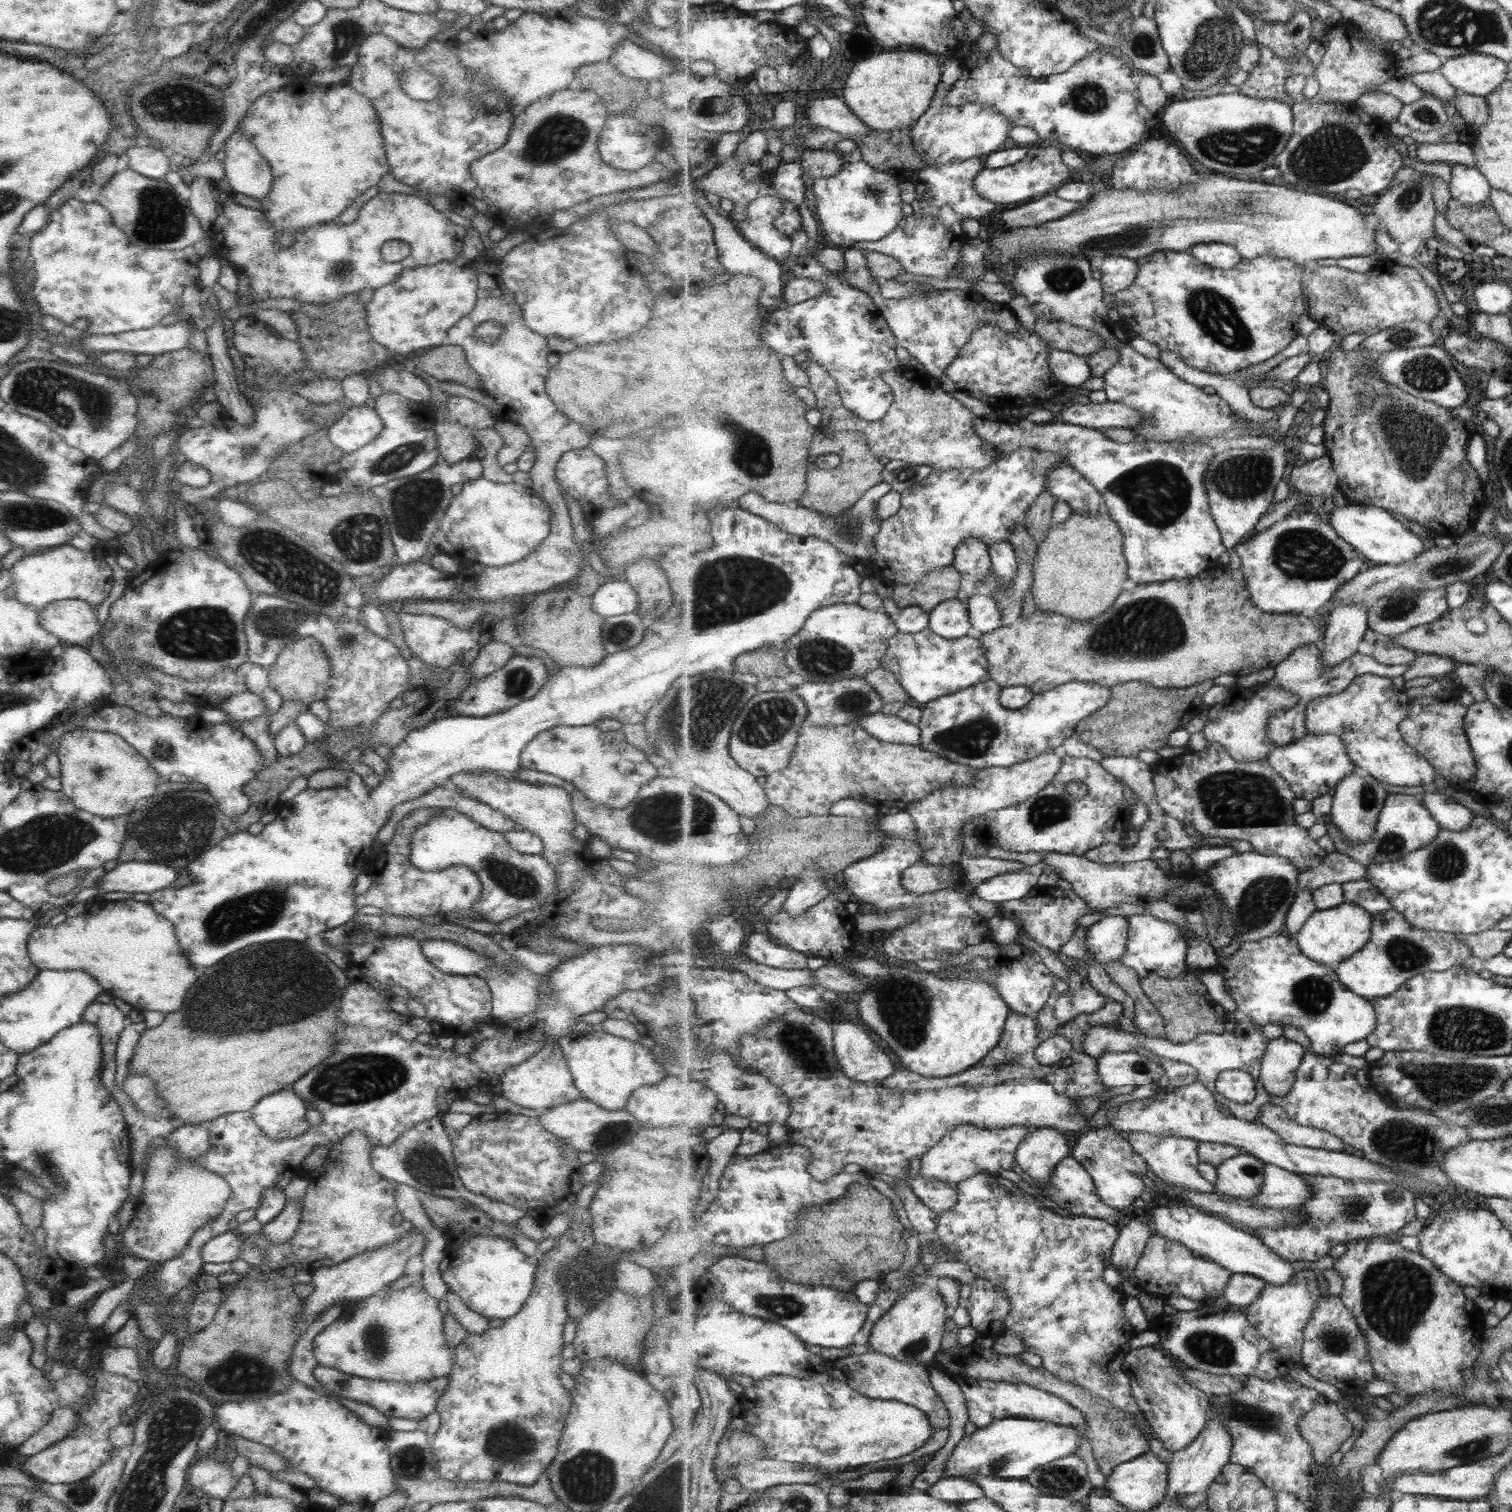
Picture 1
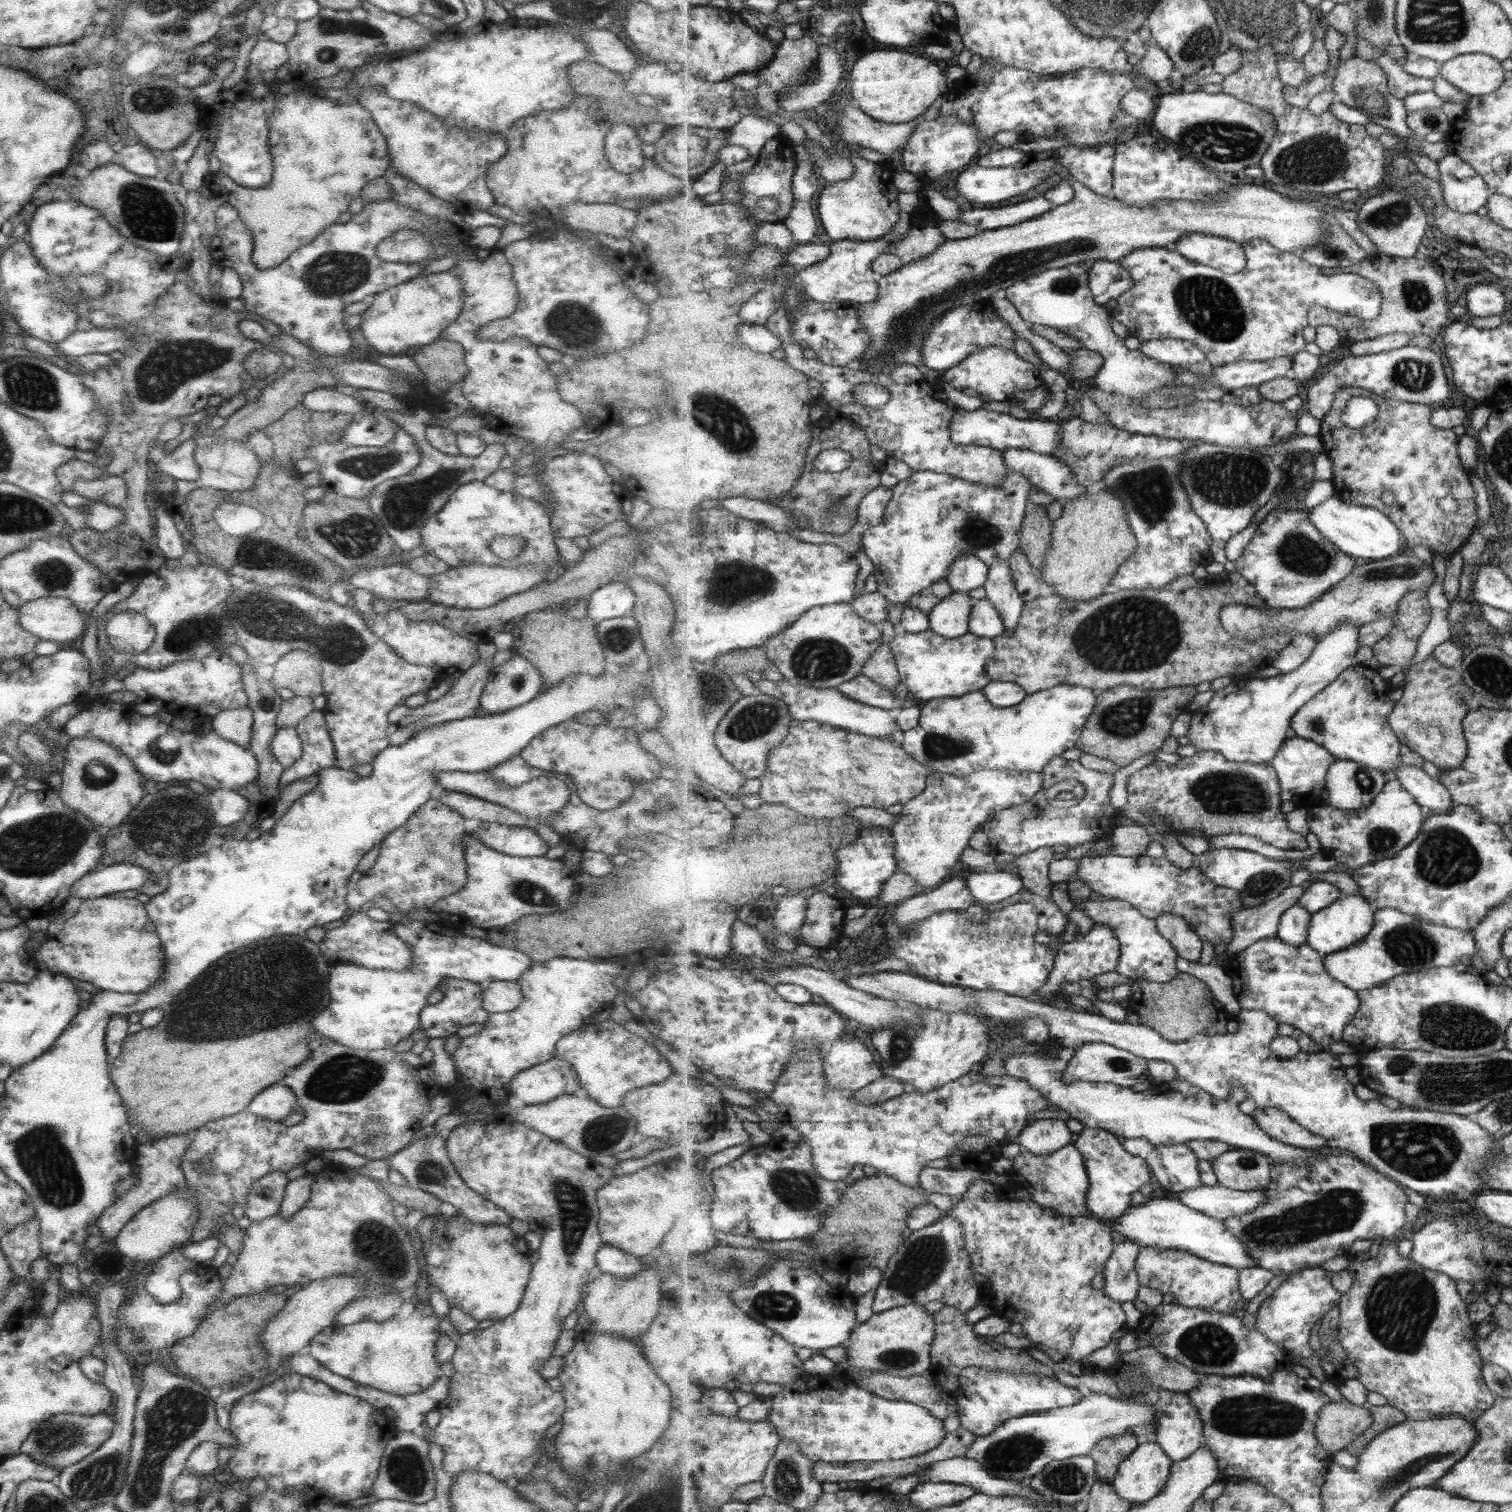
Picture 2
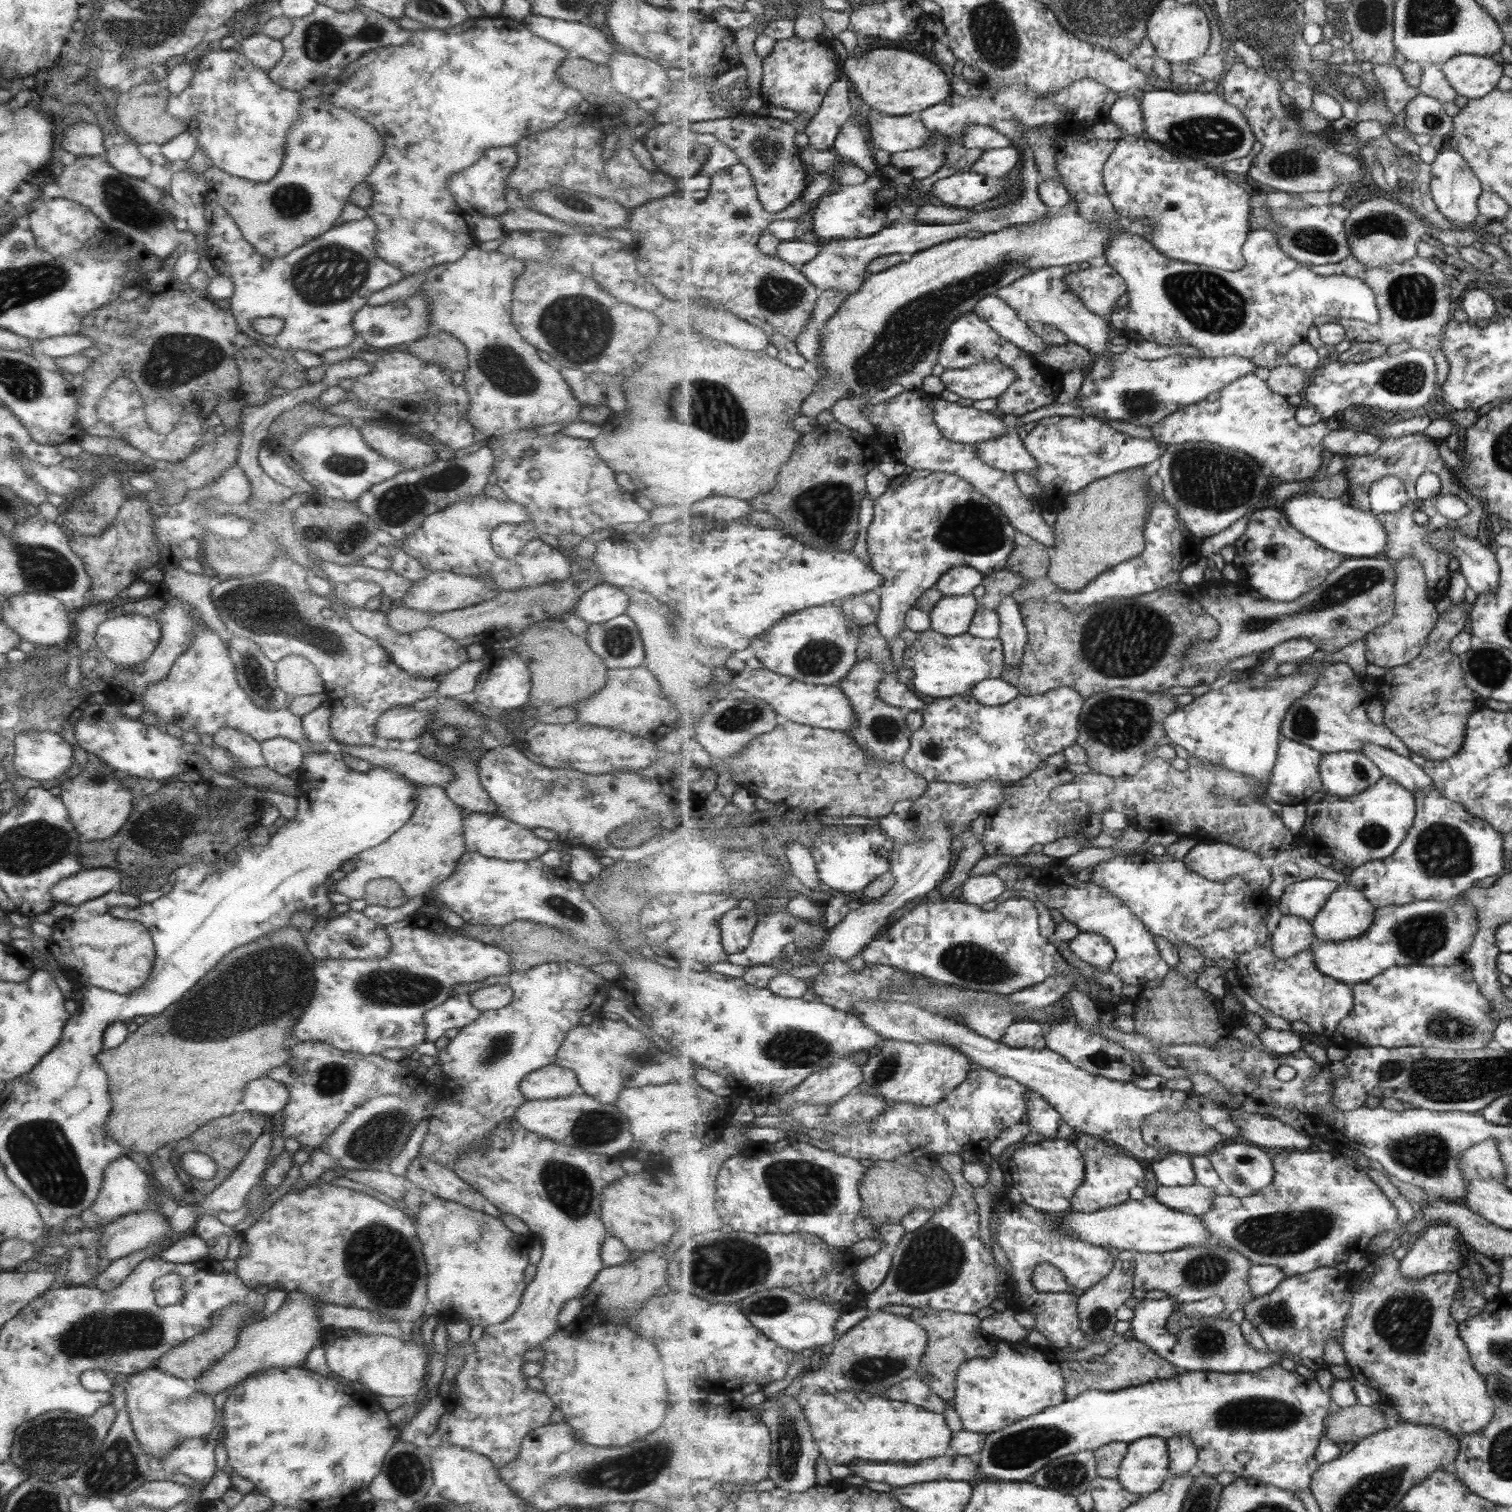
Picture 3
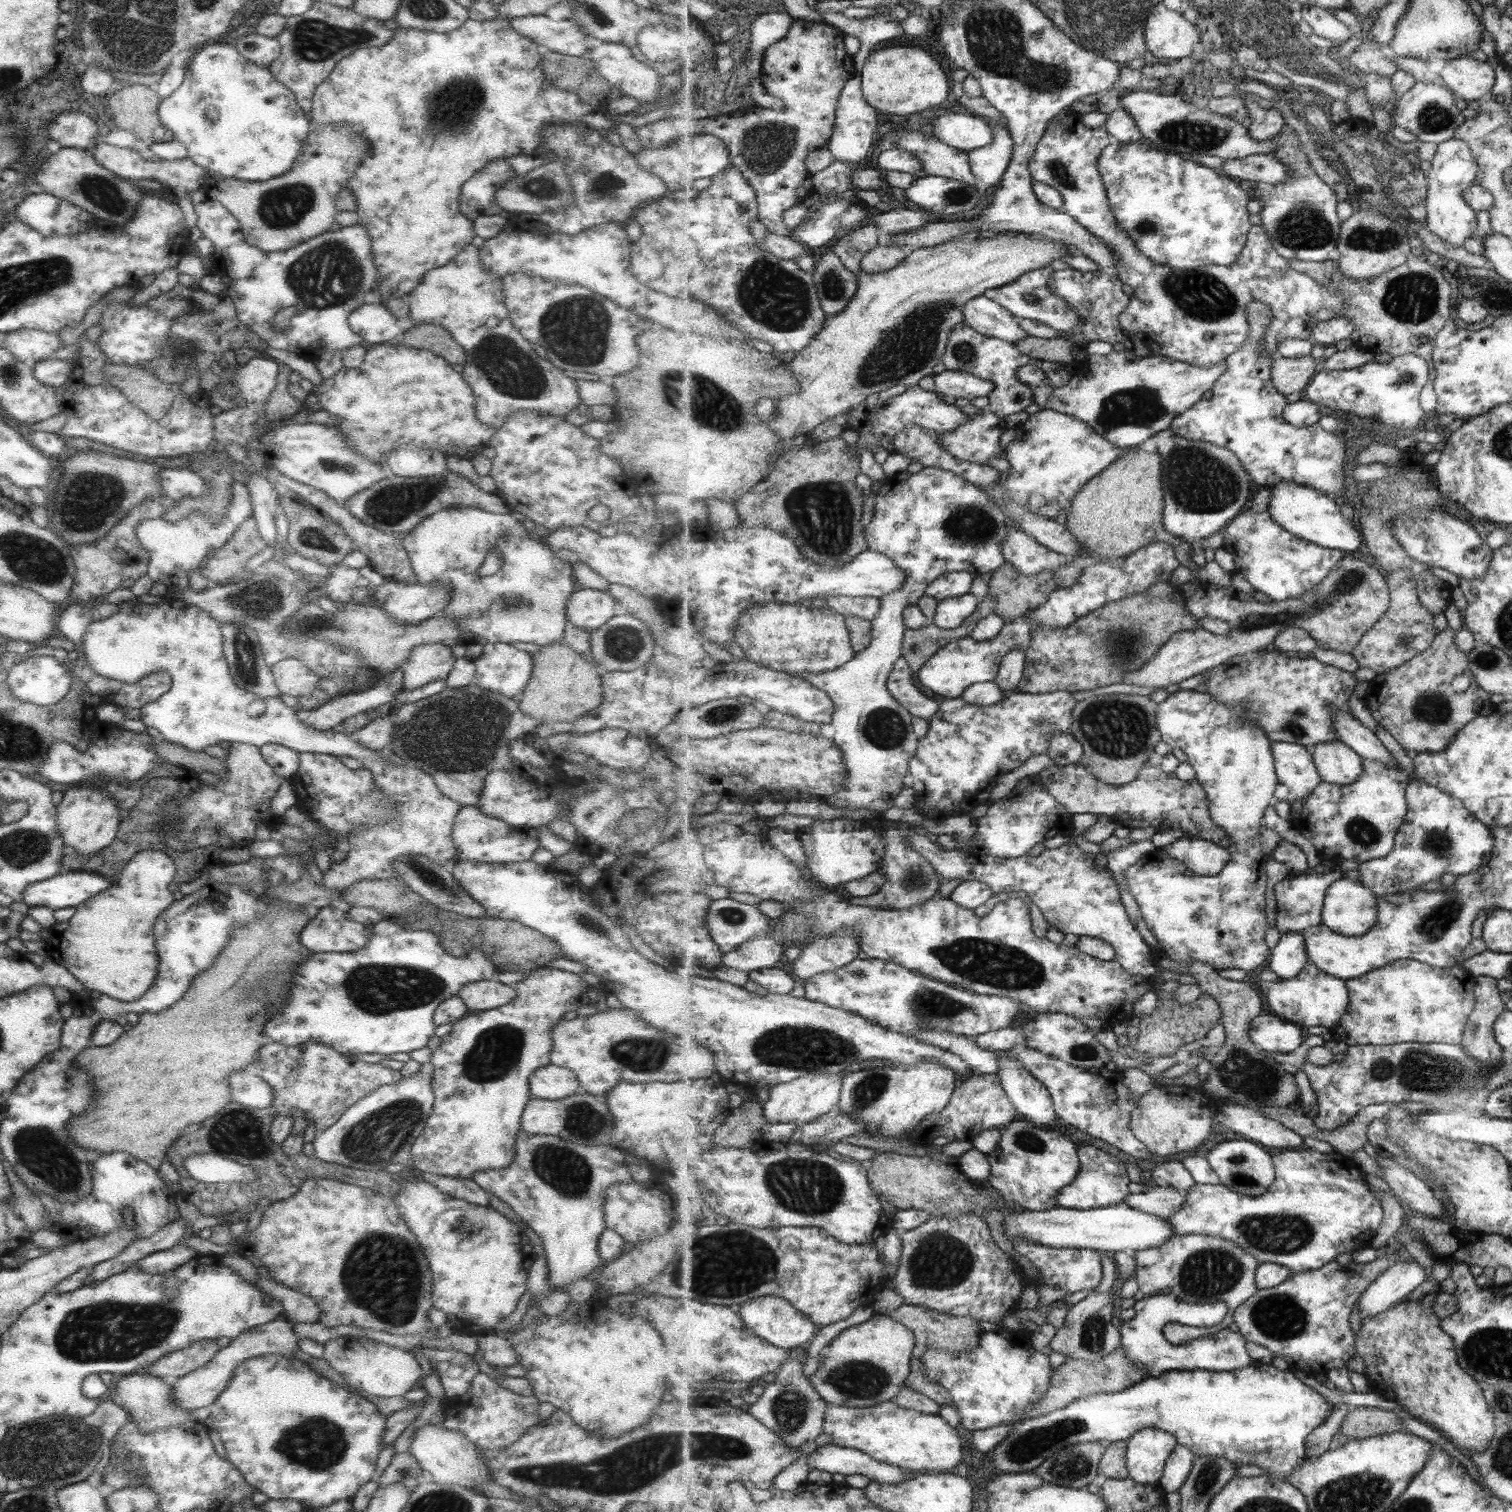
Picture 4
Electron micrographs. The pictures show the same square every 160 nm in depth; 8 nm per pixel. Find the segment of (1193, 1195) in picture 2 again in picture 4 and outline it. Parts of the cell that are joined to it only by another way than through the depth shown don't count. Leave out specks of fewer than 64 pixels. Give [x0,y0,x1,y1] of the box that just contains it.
[1125,1185,1187,1218]

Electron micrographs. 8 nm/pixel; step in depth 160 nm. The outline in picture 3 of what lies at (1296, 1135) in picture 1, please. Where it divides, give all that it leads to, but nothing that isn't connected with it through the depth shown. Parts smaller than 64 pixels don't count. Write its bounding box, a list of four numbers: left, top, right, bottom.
[1230,1107,1314,1151]

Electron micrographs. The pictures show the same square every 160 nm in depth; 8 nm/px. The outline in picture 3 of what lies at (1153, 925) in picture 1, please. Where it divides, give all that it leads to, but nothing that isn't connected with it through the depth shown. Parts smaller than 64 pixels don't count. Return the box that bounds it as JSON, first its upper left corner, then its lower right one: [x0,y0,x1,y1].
[993,858,1173,986]

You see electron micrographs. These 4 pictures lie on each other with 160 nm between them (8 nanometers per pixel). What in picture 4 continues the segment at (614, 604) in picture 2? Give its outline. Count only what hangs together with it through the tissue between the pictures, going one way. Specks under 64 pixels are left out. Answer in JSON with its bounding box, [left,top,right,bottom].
[565,588,615,634]

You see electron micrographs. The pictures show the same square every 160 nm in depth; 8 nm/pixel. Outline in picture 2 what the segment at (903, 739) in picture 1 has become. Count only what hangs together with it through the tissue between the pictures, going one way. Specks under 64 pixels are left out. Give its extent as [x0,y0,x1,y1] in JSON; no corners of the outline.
[753,679,903,738]

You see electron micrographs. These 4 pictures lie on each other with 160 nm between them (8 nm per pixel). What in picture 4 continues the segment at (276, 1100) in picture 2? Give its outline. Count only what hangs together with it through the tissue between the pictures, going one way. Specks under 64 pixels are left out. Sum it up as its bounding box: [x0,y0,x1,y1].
[228,1063,273,1109]

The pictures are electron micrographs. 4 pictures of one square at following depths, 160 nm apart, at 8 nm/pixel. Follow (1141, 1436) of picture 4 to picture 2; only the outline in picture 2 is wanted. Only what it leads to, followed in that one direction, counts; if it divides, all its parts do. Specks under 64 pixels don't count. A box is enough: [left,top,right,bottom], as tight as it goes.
[1112,1438,1173,1504]

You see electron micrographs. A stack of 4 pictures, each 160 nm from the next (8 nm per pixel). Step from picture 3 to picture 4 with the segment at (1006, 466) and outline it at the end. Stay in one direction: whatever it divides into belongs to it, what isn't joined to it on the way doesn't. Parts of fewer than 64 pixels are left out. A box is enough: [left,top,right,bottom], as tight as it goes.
[939,408,1007,466]

